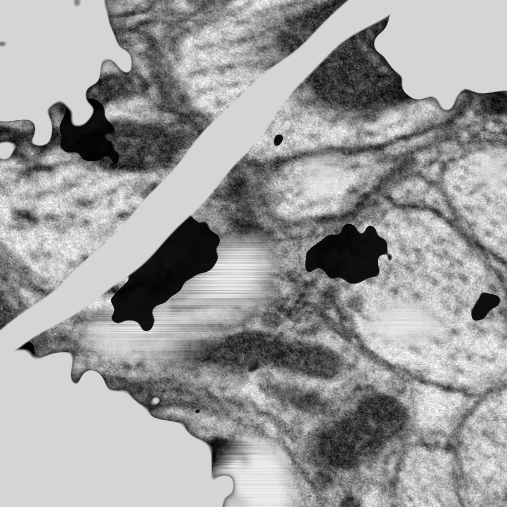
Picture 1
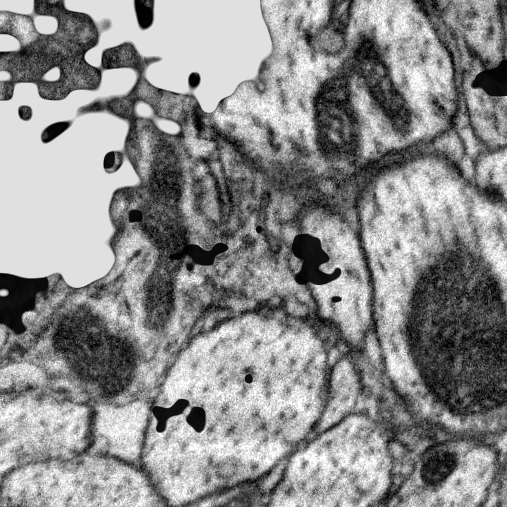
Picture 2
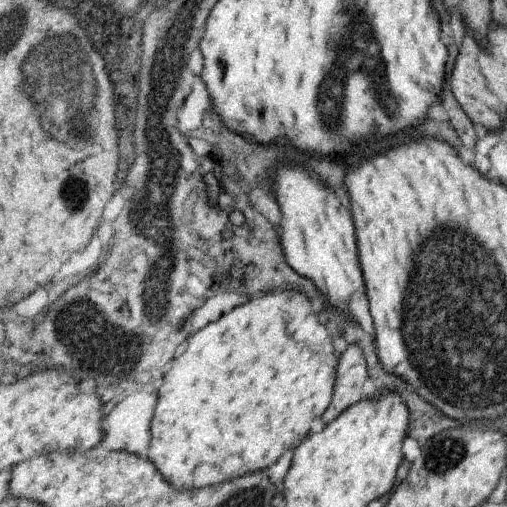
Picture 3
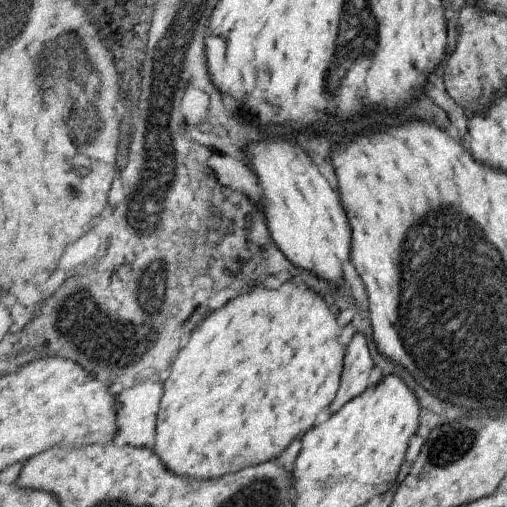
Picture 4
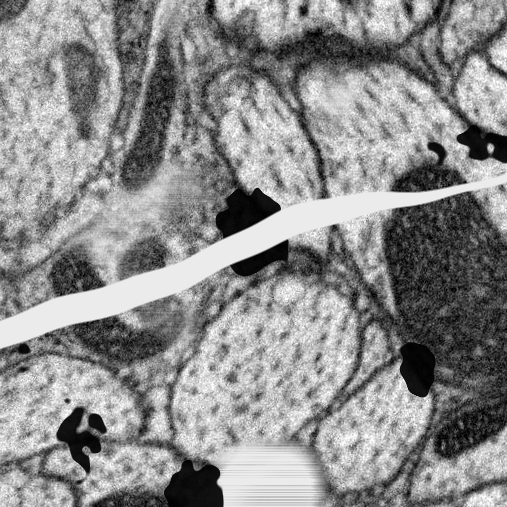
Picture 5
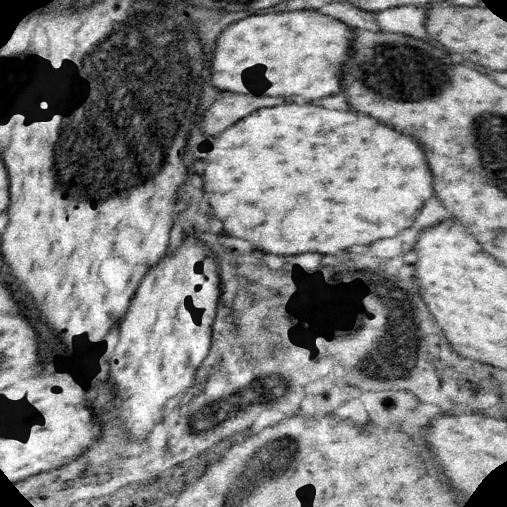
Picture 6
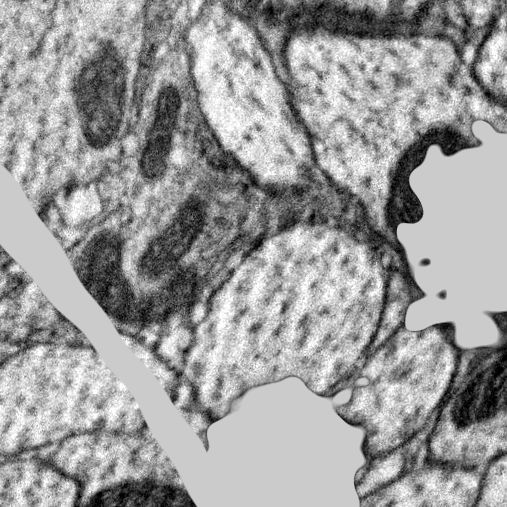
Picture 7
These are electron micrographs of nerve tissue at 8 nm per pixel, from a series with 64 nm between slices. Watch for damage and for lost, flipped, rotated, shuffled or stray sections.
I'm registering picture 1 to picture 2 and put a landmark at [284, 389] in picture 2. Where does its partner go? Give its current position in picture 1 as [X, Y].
[404, 245]

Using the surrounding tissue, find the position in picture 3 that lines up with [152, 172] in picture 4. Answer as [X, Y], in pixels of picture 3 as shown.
[152, 172]

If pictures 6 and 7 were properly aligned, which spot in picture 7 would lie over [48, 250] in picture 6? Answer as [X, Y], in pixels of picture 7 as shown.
[409, 93]

